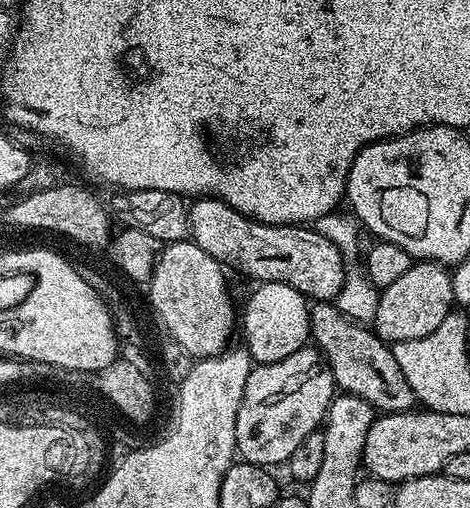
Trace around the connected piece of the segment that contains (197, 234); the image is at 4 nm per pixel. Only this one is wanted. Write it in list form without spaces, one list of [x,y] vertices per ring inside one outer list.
[[[214,196],[191,199],[186,214],[189,239],[200,246],[204,254],[212,254],[219,264],[235,264],[254,282],[284,282],[314,302],[337,301],[346,281],[347,261],[342,259],[342,251],[313,227],[261,224]]]

